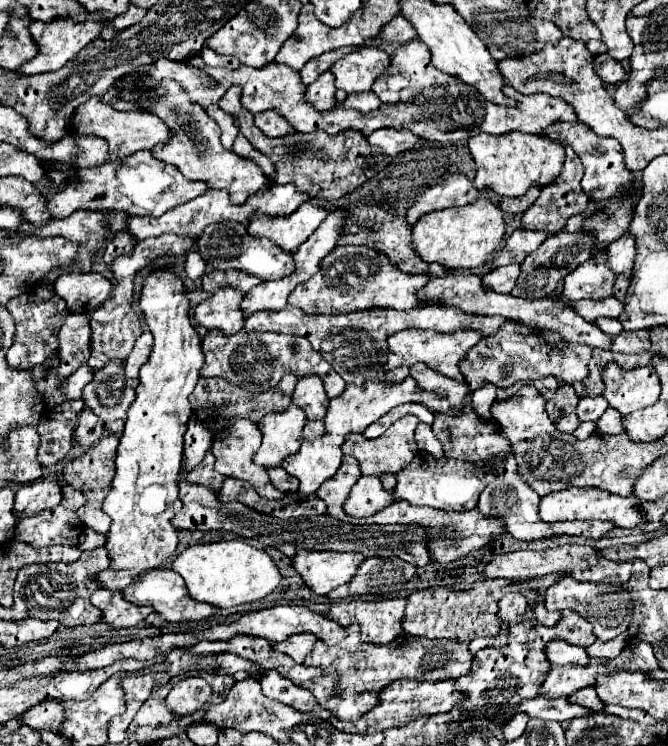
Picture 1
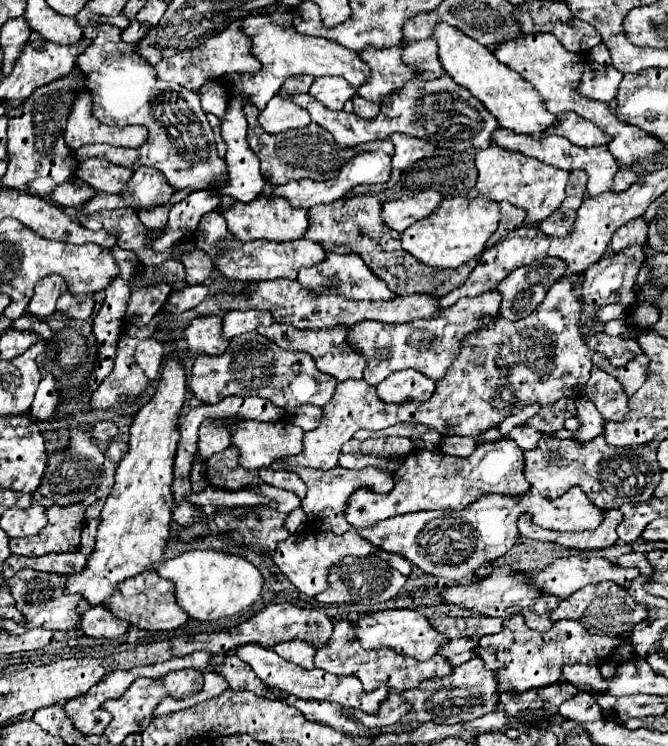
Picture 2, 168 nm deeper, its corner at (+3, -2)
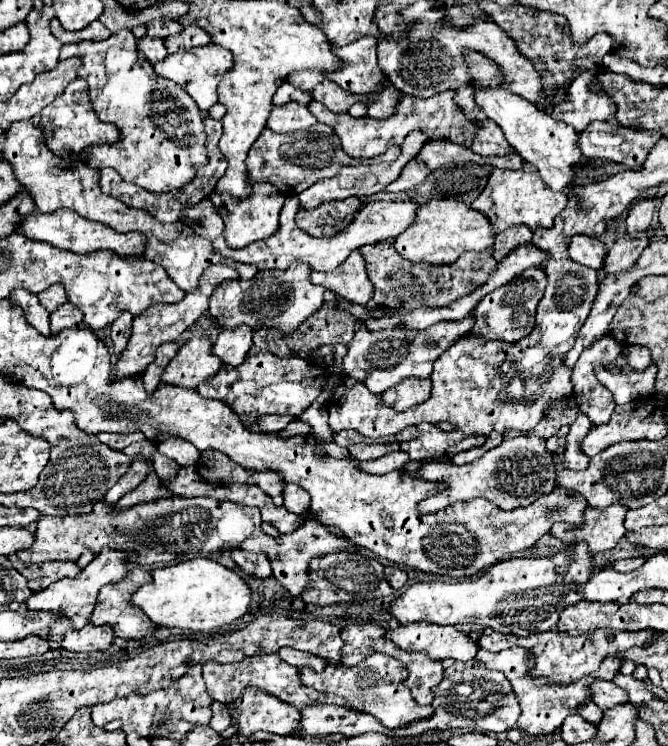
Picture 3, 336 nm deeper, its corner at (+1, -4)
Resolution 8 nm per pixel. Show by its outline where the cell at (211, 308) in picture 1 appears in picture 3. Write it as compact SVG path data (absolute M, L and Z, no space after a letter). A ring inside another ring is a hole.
M194 331L194 335L180 347L176 357L162 373L162 383L174 383L180 387L196 389L202 381L214 377L222 363L212 353L212 341L206 331Z

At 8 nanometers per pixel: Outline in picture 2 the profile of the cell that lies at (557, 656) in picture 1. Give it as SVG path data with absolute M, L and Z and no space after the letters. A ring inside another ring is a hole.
M572 665L572 667L564 667L564 679L568 683L580 687L580 691L590 691L594 695L606 693L606 689L608 689L606 679L600 675L598 667L592 667L592 665Z

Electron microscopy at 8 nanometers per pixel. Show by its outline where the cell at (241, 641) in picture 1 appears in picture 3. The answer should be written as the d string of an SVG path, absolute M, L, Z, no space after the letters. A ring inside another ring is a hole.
M374 653L366 661L354 665L354 667L328 665L322 673L316 673L312 669L298 669L298 673L300 673L304 685L314 687L316 691L324 691L324 693L332 693L336 697L342 697L354 711L364 711L364 713L378 717L378 721L382 721L382 725L388 729L408 725L416 719L424 719L434 713L434 709L430 705L420 707L414 701L414 697L410 695L410 689L406 689L406 685L402 685L404 677L408 675L404 665L384 653Z

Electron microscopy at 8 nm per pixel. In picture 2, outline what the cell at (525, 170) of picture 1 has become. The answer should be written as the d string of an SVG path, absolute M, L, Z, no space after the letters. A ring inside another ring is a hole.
M488 147L486 151L476 153L476 169L478 183L470 191L470 199L484 195L492 201L508 201L514 207L522 207L526 211L526 225L536 225L550 217L564 201L566 181L570 177L568 171L556 171L532 157L524 157L512 151L500 151L500 147Z

